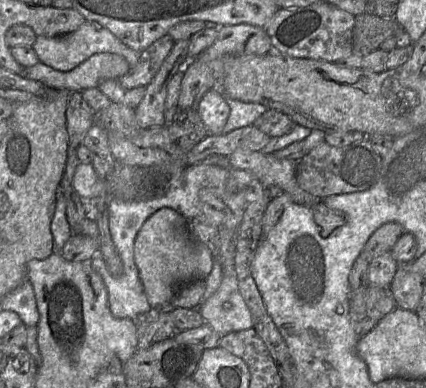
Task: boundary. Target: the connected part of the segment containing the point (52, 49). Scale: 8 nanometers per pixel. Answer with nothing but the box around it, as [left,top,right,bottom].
[32,21,140,71]

